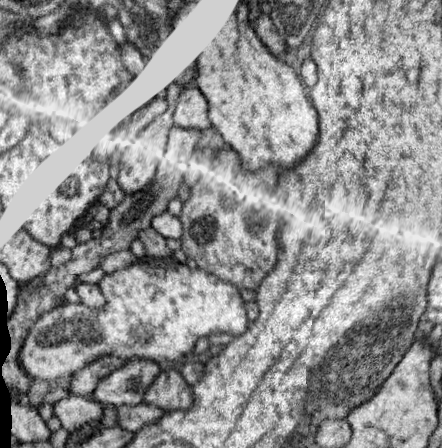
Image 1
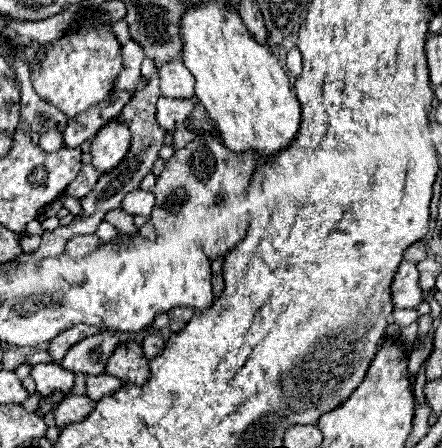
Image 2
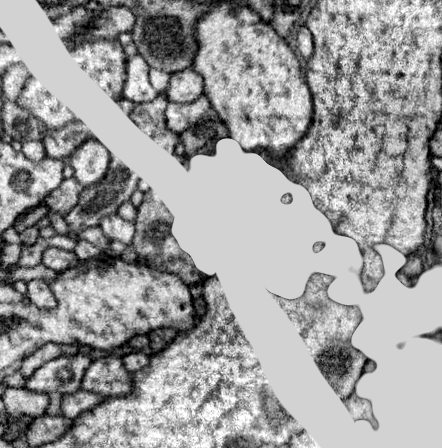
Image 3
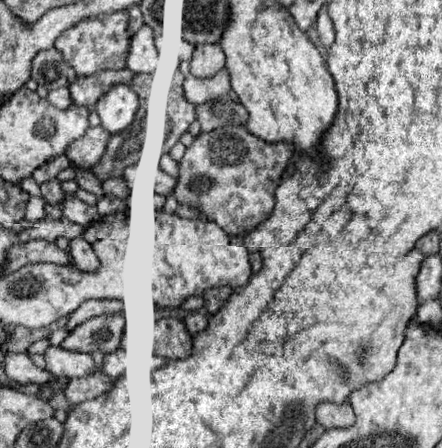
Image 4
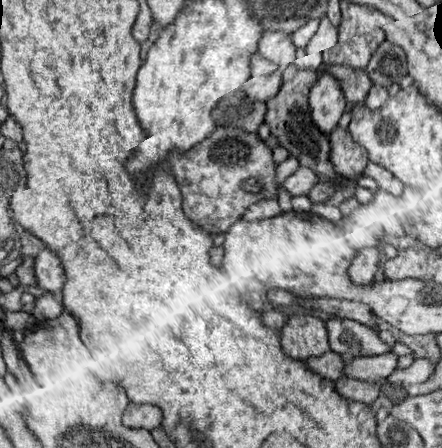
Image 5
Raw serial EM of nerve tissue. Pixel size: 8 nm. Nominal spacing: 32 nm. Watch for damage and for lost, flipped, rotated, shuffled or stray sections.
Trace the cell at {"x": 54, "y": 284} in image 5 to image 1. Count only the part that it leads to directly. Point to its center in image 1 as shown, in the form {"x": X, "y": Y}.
{"x": 441, "y": 295}

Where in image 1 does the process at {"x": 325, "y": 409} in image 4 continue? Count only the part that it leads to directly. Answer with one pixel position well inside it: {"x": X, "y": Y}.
{"x": 330, "y": 435}

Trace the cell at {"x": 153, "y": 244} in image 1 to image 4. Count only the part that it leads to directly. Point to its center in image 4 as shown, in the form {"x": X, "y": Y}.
{"x": 113, "y": 186}

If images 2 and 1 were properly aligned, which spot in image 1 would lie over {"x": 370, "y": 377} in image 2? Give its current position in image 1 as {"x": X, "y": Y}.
{"x": 396, "y": 370}

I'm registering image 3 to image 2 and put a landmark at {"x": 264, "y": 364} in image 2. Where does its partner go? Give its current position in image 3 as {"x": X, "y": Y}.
{"x": 243, "y": 383}

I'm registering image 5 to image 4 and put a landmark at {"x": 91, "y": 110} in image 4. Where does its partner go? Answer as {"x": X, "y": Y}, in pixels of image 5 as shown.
{"x": 348, "y": 111}

